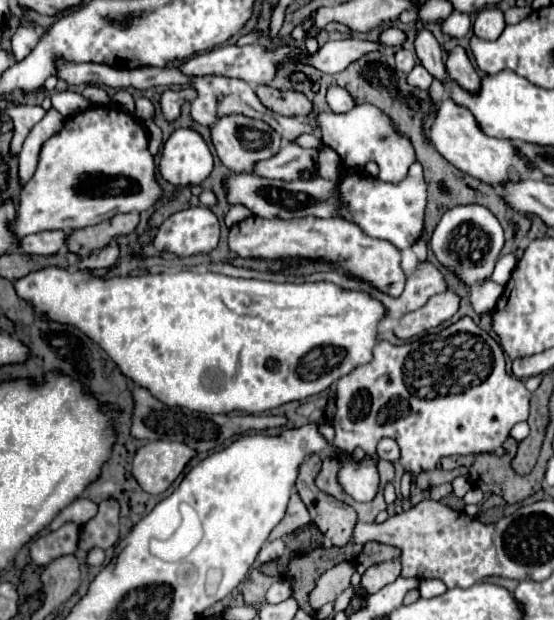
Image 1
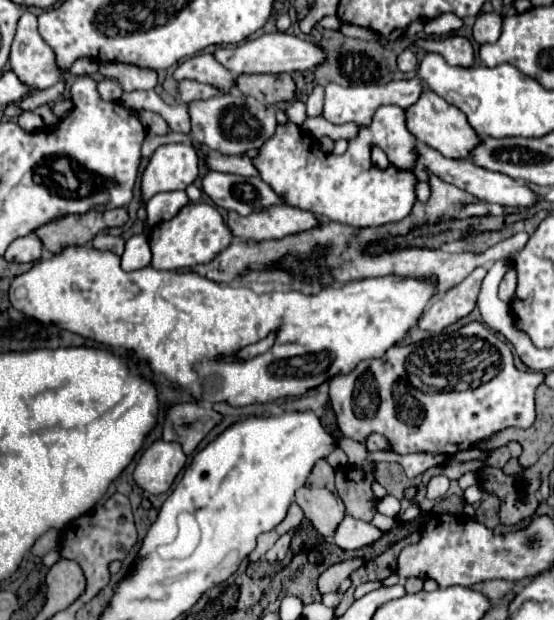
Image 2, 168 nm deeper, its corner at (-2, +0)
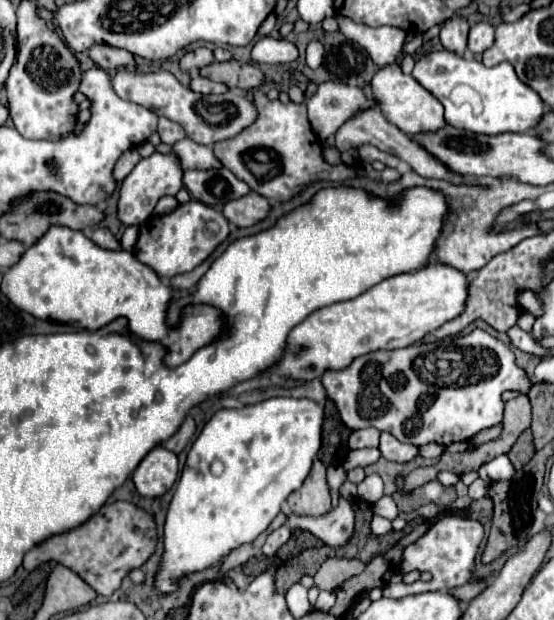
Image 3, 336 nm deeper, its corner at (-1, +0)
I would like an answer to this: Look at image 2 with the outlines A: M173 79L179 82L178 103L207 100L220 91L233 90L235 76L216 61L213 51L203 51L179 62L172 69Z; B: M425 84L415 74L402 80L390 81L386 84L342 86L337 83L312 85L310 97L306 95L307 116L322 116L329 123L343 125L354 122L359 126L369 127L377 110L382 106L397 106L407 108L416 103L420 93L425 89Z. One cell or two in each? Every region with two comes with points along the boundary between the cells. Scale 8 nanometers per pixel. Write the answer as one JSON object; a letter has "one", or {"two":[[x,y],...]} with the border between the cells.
{"A":{"two":[[178,81],[183,79],[199,80],[211,83],[219,91]]},"B":{"two":[[324,86],[322,89],[321,115]]}}

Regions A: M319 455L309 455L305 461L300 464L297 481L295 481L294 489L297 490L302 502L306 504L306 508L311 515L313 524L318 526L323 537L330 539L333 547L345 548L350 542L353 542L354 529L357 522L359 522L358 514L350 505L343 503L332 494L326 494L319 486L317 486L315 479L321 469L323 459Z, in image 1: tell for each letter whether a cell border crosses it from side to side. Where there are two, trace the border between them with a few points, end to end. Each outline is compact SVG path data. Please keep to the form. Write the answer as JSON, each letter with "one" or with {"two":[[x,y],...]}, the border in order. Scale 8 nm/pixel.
{"A":"one"}

